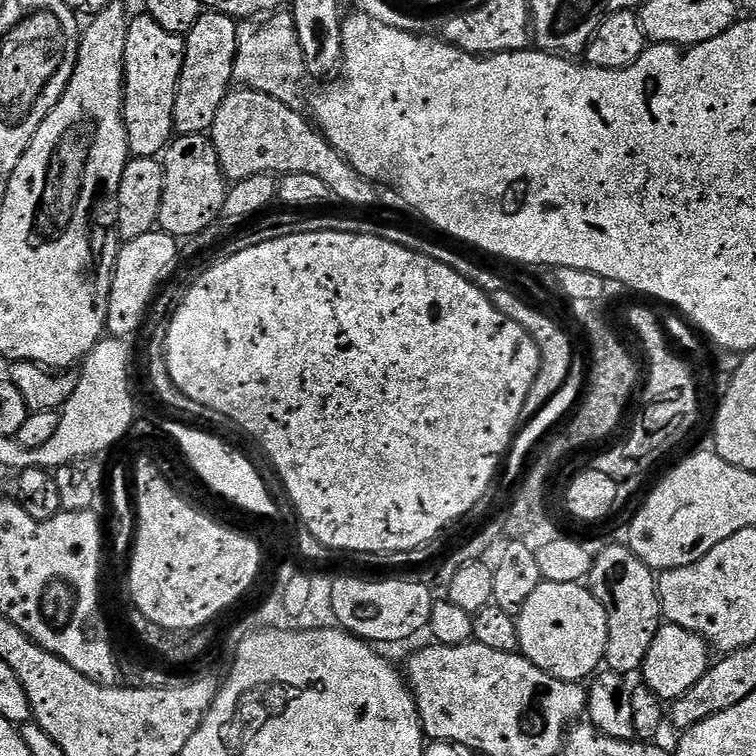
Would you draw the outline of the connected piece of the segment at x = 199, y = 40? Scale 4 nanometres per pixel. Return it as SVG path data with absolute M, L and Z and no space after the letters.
M211 10L201 11L198 22L194 22L194 26L186 33L184 66L180 75L180 86L176 91L176 105L174 106L174 118L176 119L174 128L179 135L199 136L207 133L214 120L218 118L218 110L234 84L232 71L234 70L239 33L240 28L233 17Z

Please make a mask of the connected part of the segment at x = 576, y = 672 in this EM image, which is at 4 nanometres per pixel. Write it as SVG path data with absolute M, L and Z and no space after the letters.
M544 580L520 607L516 625L520 652L527 660L534 662L534 666L554 678L584 682L605 663L608 612L600 599L583 583Z

